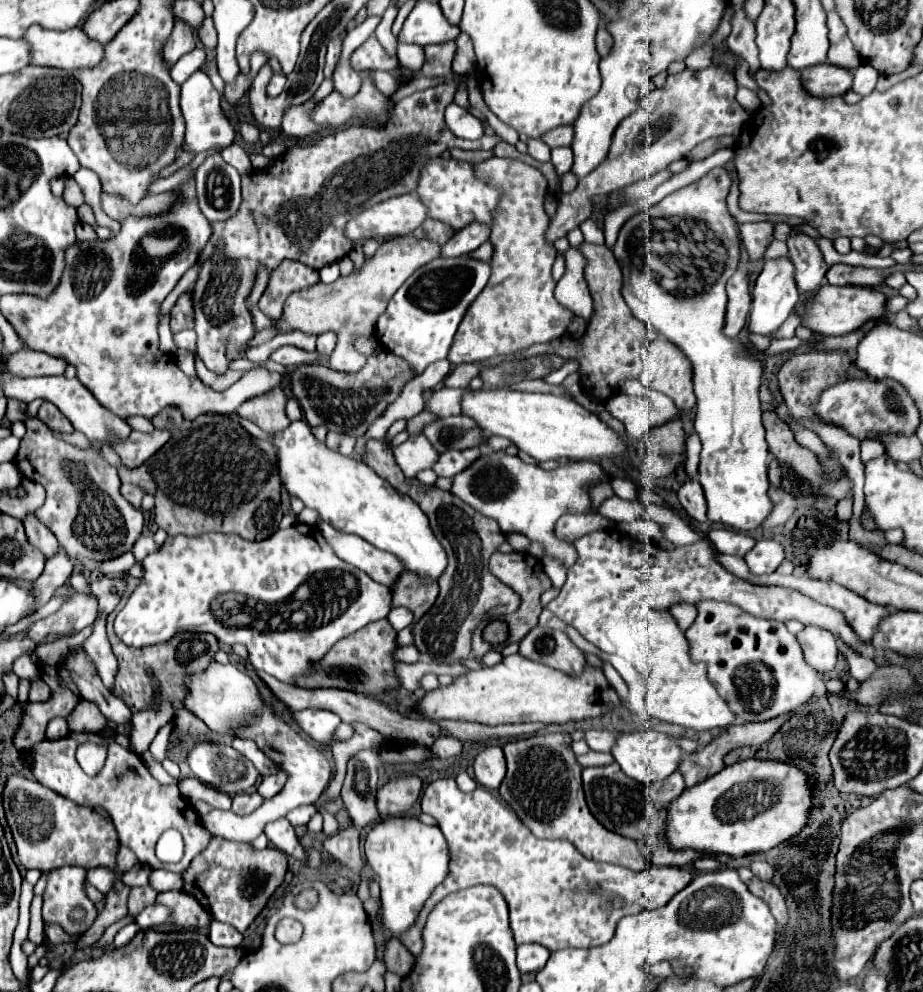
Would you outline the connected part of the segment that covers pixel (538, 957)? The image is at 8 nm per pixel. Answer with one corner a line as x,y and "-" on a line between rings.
524,943
524,945
518,945
518,969
520,973
532,973
532,971
540,971
546,961
550,957
550,951
546,947
540,947
536,943

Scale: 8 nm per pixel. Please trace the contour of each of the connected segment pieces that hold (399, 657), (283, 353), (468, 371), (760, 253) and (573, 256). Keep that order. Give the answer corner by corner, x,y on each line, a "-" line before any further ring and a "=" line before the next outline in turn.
414,645
398,646
394,650
394,659
399,662
415,663
419,661
420,652
=
282,345
270,355
270,361
280,363
280,365
284,365
288,369
294,369
294,367
304,365
304,363
322,363
322,365
326,365
330,361
330,357
320,355
318,351
308,353
308,351
302,351
298,347
292,347
292,345
=
464,363
464,365
456,365
448,377
444,379
444,387
468,387
470,379
476,377
480,371
480,365
472,365
472,363
=
742,223
740,225
742,245
748,251
748,259
758,263
764,259
768,245
774,241
772,223
=
568,249
564,253
564,259
566,259
566,273
558,281
556,299
564,307
574,311
578,317
582,317
584,321
590,321
594,307
592,307
592,297
588,293
588,287
584,281
584,271
582,271
584,257
582,257
582,253
578,253
578,249

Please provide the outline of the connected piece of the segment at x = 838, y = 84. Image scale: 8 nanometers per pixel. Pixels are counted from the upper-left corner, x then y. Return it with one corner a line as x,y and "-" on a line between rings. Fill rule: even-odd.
820,63
802,71
802,83
816,97
844,95
854,83
854,71
830,63

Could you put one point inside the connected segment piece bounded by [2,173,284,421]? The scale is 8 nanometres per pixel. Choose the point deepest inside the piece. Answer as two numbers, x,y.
102,318

